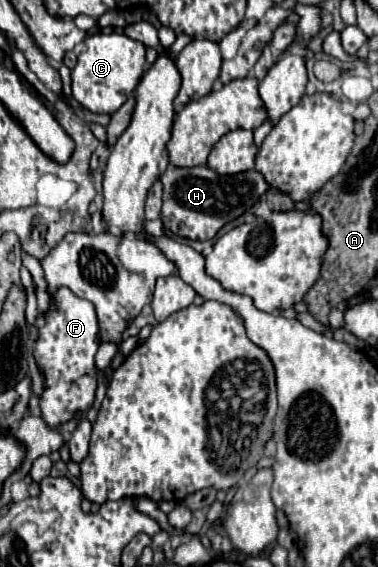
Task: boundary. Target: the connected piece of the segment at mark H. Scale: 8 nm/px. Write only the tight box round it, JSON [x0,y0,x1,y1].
[161,164,273,240]

